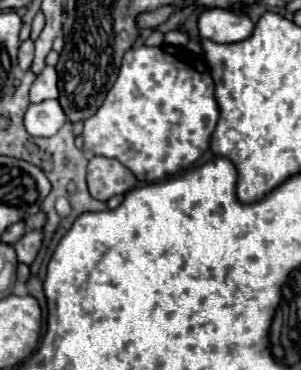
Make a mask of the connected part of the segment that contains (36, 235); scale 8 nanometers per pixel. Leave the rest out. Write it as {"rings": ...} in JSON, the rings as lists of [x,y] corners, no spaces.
{"rings":[[[32,230],[32,232],[26,232],[20,242],[16,242],[16,254],[18,254],[18,262],[24,262],[24,264],[32,264],[40,246],[42,246],[42,230]]]}

